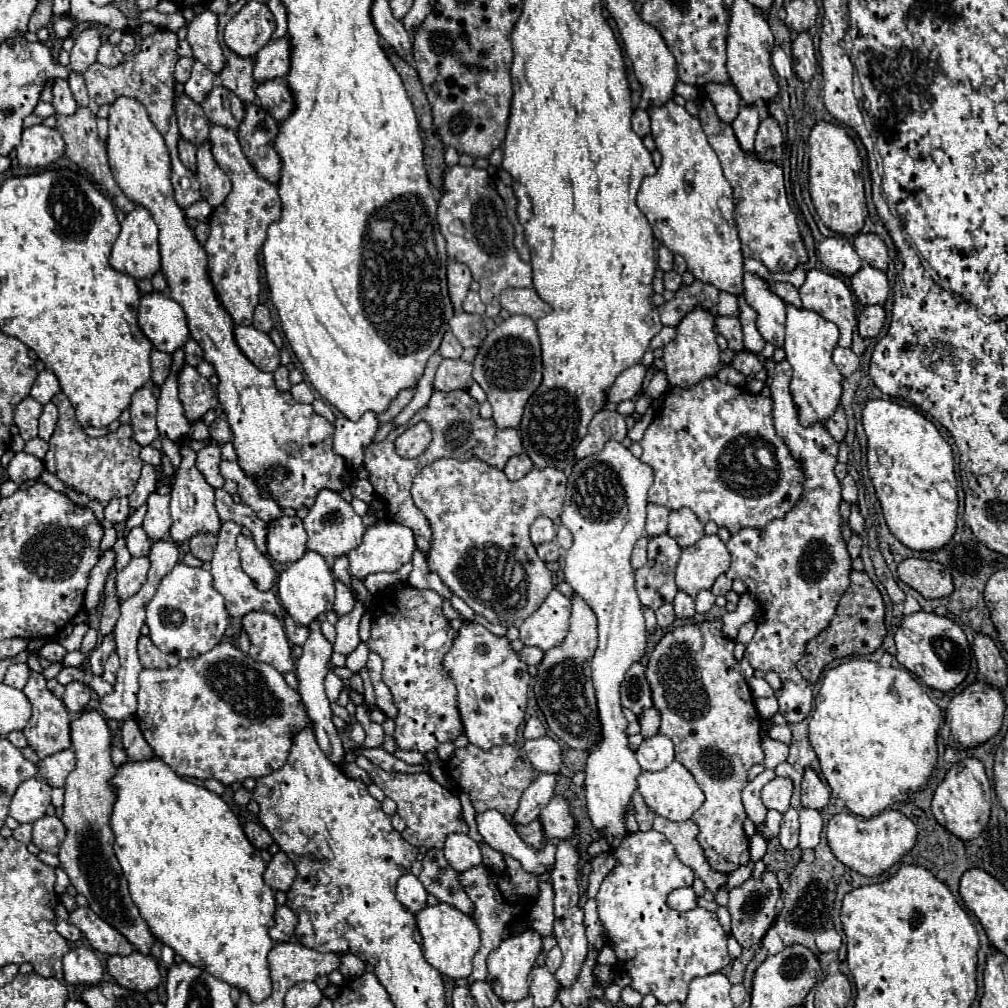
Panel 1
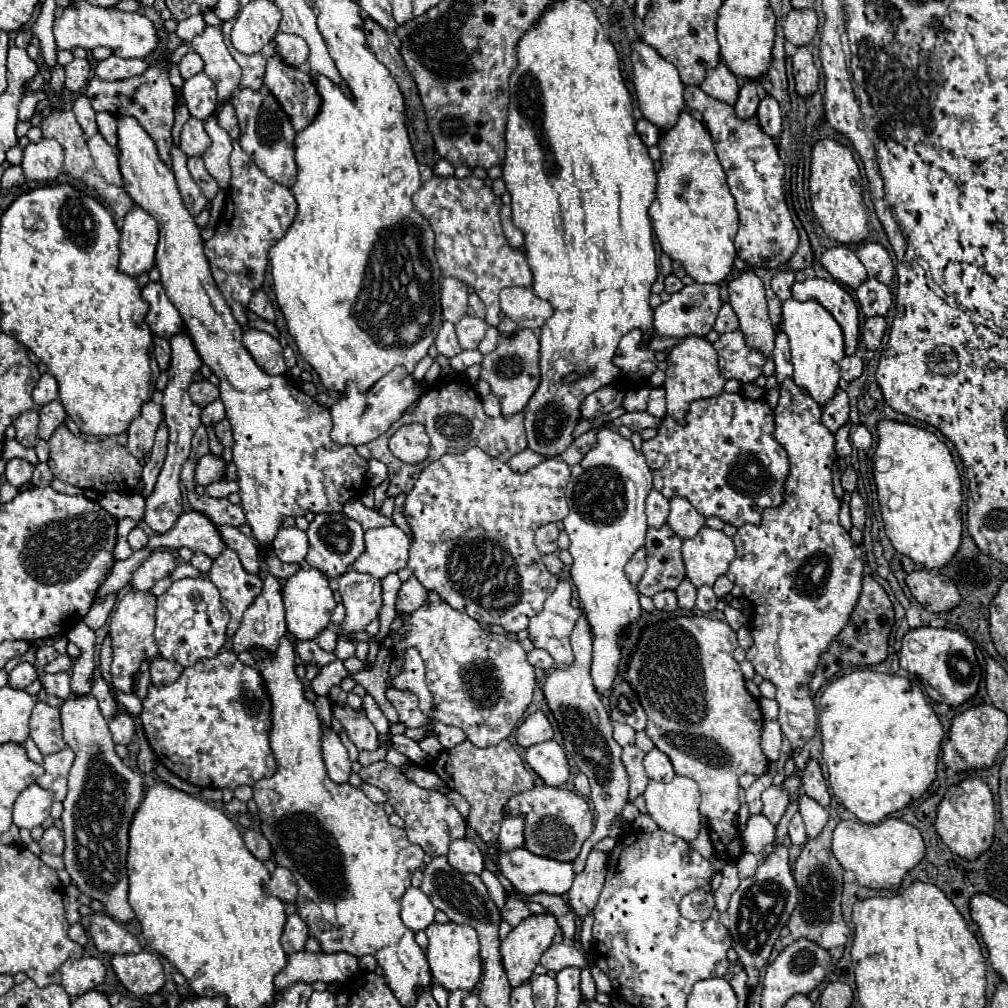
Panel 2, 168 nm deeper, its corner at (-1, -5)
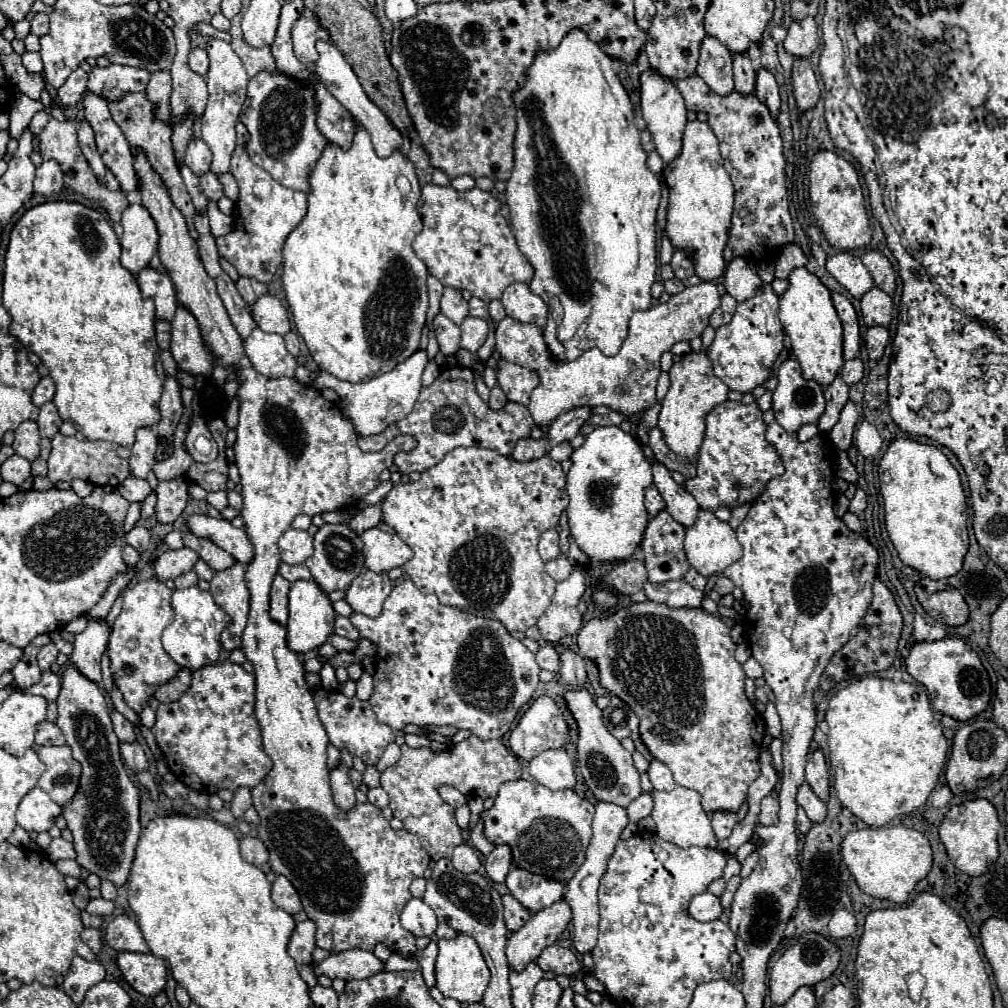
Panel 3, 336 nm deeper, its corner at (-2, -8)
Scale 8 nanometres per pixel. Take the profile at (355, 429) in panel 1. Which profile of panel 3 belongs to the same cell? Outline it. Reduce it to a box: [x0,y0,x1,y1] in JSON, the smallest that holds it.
[314,351,428,437]

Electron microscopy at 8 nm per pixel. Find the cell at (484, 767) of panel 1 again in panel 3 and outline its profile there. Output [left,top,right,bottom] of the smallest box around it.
[380,735,522,861]

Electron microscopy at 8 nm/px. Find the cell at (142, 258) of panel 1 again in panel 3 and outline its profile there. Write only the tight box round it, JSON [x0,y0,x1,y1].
[120,205,158,273]

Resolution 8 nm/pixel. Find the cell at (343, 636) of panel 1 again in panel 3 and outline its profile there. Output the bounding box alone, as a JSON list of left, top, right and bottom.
[346,571,392,617]

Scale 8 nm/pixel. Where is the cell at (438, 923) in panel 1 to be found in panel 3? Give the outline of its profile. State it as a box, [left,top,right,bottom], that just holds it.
[436,933,490,1005]

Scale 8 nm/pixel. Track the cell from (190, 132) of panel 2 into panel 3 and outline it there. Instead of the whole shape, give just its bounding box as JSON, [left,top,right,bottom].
[184,137,212,173]

